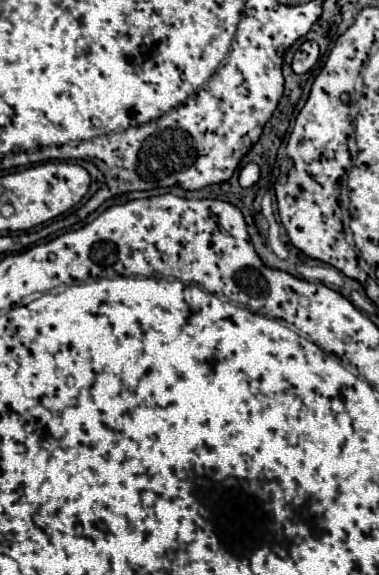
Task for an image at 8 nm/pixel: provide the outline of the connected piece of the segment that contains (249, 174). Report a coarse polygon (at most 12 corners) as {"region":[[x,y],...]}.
{"region":[[247,164],[239,172],[243,188],[253,186],[259,180],[259,166]]}

